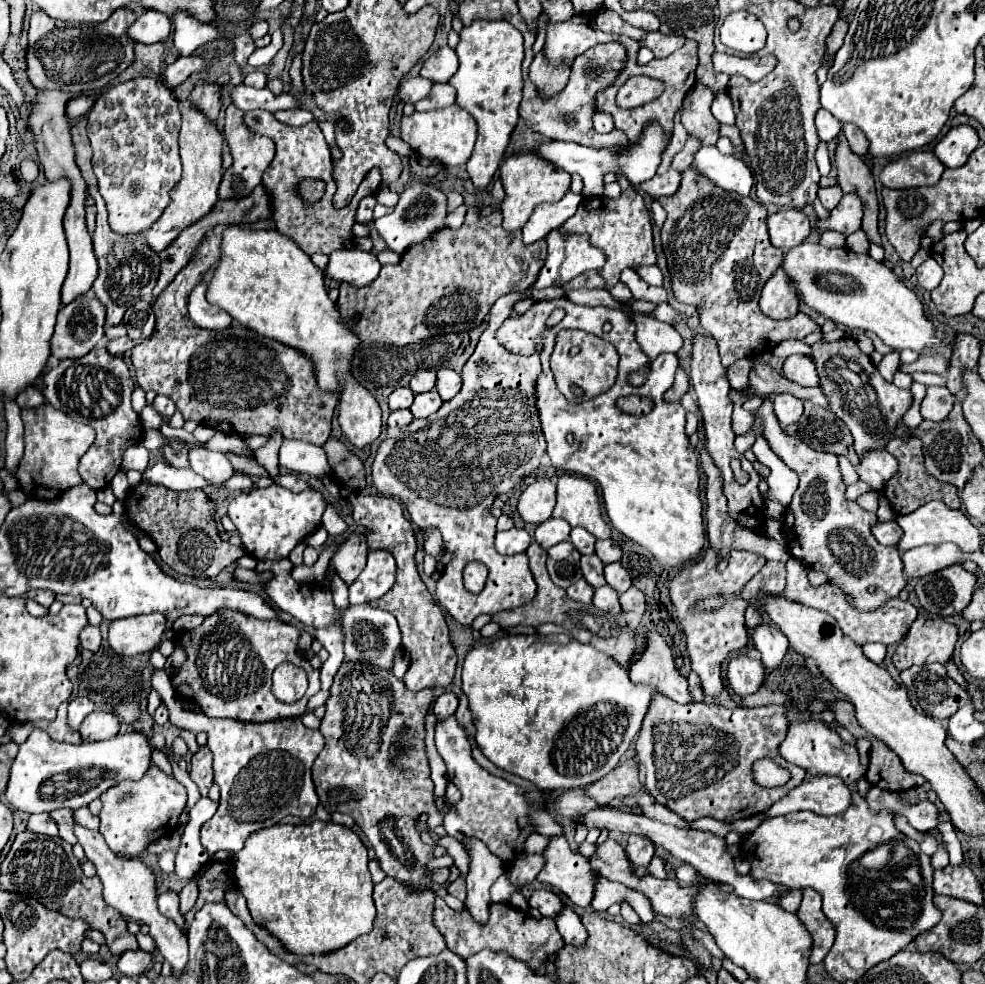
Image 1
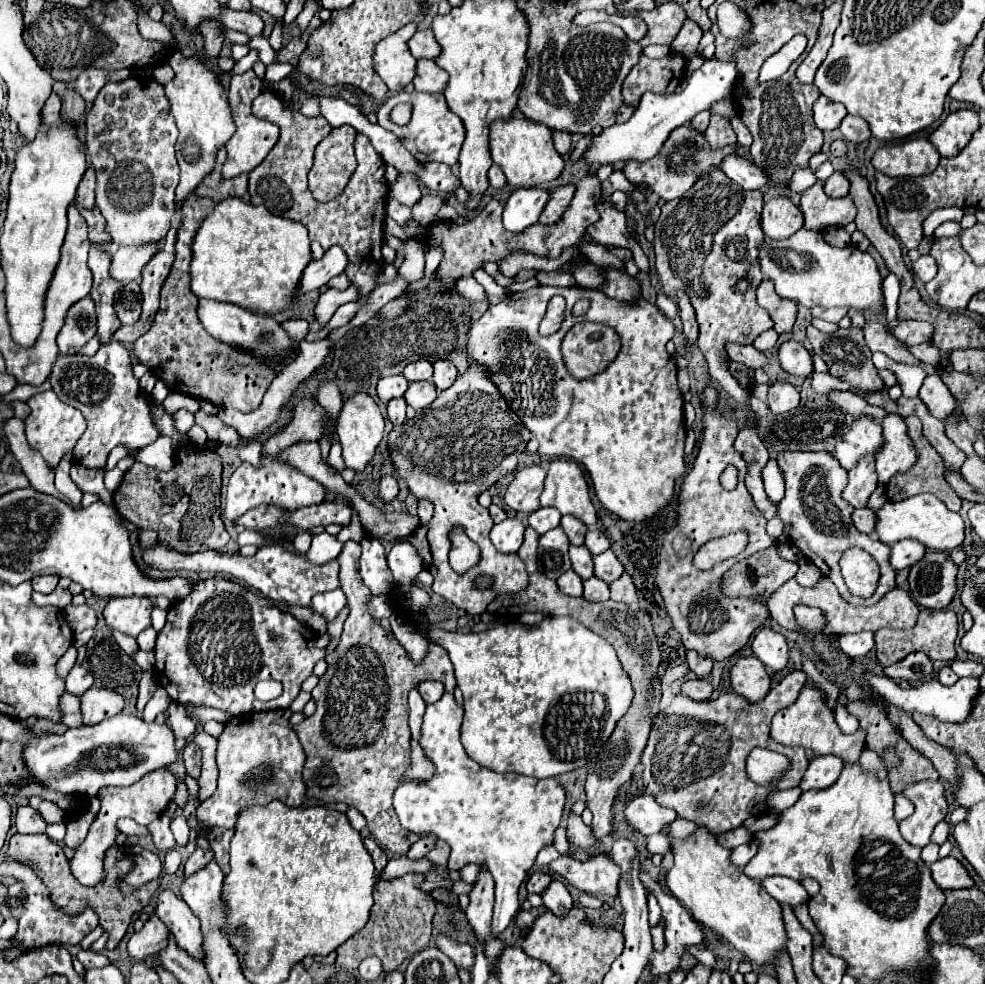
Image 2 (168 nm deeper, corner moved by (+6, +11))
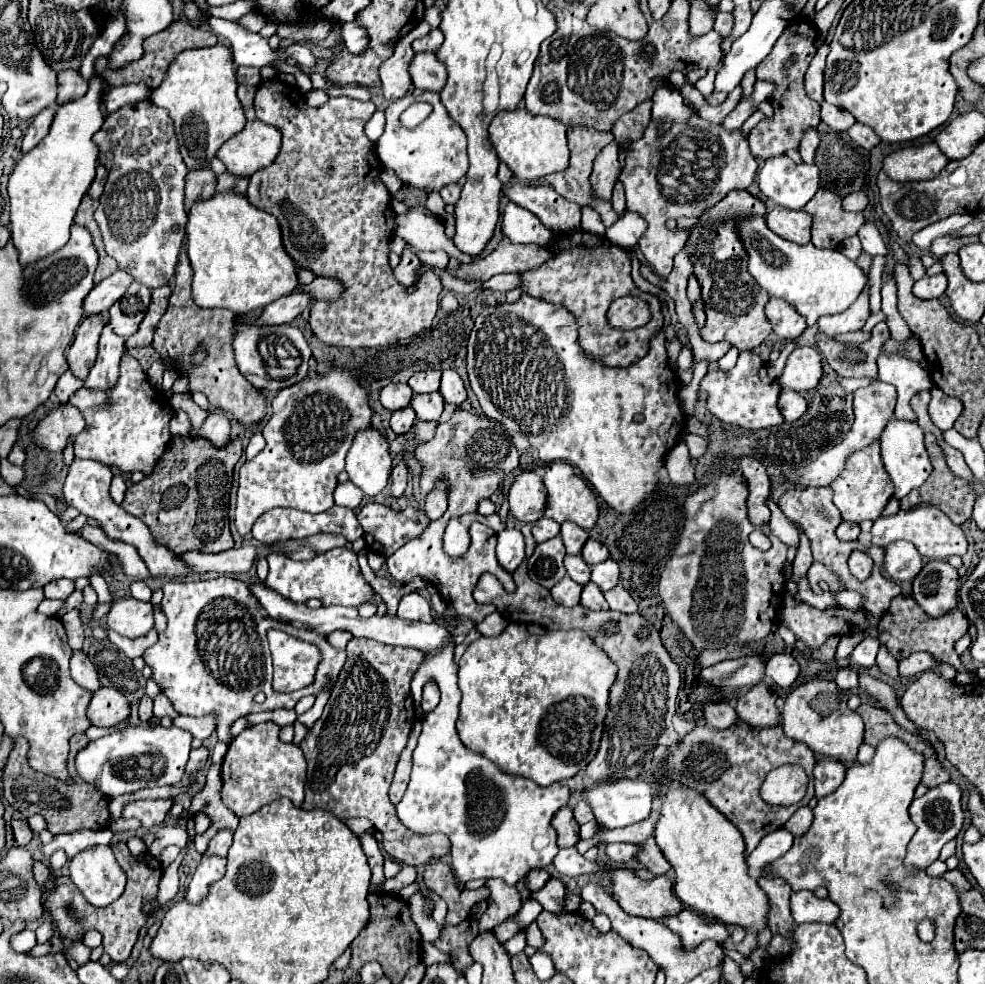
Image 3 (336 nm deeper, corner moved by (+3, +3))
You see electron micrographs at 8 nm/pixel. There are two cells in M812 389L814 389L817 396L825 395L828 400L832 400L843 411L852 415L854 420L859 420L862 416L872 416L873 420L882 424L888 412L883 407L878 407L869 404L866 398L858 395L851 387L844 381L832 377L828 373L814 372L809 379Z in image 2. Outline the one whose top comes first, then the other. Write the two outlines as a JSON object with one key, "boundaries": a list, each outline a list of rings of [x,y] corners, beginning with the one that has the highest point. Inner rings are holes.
{"boundaries":[[[[814,372],[809,379],[809,383],[811,383],[812,389],[814,389],[817,396],[825,395],[826,393],[830,393],[830,391],[838,390],[838,391],[854,391],[854,387],[851,387],[844,381],[840,381],[840,379],[832,377],[828,373],[817,373]]],[[[830,391],[830,393],[825,394],[828,400],[832,400],[834,404],[837,404],[843,411],[852,415],[854,420],[859,420],[862,416],[872,416],[873,420],[877,423],[882,424],[885,420],[888,412],[883,409],[883,407],[878,407],[869,404],[866,398],[862,395],[858,395],[855,391]]]]}

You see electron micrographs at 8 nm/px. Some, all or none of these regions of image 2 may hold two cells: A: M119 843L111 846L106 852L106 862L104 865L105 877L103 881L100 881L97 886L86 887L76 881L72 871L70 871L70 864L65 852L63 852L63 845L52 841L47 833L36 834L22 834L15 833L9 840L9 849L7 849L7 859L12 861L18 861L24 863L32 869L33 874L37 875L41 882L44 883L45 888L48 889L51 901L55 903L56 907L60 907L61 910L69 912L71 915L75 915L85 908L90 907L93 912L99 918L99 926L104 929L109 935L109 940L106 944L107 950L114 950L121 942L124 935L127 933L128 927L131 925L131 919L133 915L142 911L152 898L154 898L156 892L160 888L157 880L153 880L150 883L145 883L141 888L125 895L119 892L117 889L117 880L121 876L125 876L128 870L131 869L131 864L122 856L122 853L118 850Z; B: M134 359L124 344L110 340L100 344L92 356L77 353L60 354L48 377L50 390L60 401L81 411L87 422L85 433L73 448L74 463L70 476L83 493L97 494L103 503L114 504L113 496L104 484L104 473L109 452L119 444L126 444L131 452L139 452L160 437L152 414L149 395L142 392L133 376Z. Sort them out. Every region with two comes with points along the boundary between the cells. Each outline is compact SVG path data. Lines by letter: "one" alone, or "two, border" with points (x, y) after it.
A: one
B: two, border (74, 462), (92, 469), (104, 469)

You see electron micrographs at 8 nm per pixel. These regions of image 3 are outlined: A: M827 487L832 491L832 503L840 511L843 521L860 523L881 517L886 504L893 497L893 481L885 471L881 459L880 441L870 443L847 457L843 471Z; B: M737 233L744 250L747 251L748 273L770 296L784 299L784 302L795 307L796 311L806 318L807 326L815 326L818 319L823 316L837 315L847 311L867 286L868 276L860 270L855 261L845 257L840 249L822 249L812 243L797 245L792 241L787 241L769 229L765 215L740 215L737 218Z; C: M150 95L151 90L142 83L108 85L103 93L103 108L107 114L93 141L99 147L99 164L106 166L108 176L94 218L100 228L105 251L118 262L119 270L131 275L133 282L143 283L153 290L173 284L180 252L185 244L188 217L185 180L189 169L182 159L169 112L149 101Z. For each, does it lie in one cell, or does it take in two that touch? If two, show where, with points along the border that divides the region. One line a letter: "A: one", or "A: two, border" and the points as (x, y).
A: one
B: one
C: two, border (148, 100), (121, 106), (107, 114)

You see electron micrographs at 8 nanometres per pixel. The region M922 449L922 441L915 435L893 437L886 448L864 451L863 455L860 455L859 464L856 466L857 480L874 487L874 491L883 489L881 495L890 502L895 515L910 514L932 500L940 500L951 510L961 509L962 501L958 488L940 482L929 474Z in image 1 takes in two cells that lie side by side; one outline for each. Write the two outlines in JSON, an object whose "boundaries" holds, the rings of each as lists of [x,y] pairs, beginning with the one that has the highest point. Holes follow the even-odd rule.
{"boundaries":[[[[915,435],[893,437],[887,444],[886,450],[895,456],[898,461],[897,472],[886,482],[882,492],[882,496],[890,502],[891,509],[895,515],[907,515],[917,508],[931,502],[932,500],[940,500],[945,503],[951,510],[961,509],[962,501],[958,488],[952,484],[940,482],[934,476],[929,474],[925,467],[925,458],[923,453],[923,443],[921,439]]],[[[886,448],[864,451],[856,466],[857,480],[874,487],[874,491],[882,490],[897,472],[897,467],[898,461]]]]}

